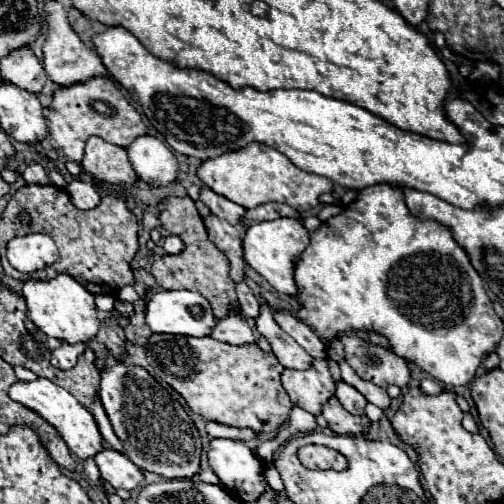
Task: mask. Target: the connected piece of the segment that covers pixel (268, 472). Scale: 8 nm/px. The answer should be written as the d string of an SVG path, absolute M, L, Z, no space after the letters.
M273 464L269 465L265 469L265 477L270 487L276 491L284 489L283 481Z

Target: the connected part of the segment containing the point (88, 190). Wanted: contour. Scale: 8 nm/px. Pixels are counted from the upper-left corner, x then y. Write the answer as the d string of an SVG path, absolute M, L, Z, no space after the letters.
M75 179L73 183L67 185L67 193L71 195L71 201L79 207L79 209L93 209L101 203L99 193L91 187L91 183L83 183L79 179Z

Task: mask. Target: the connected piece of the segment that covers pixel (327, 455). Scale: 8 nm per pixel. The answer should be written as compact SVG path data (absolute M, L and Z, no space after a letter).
M307 445L301 447L297 451L299 461L307 467L307 469L335 469L335 471L343 471L347 467L347 459L329 449L329 447L319 447L319 445Z

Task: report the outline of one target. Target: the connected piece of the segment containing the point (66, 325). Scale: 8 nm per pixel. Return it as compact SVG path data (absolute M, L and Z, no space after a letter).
M57 275L53 279L47 279L45 283L41 283L39 279L29 279L21 289L21 295L27 301L29 319L49 337L67 343L79 343L79 341L87 343L95 337L99 329L99 319L97 319L97 307L93 295L81 283L73 281L71 275Z

